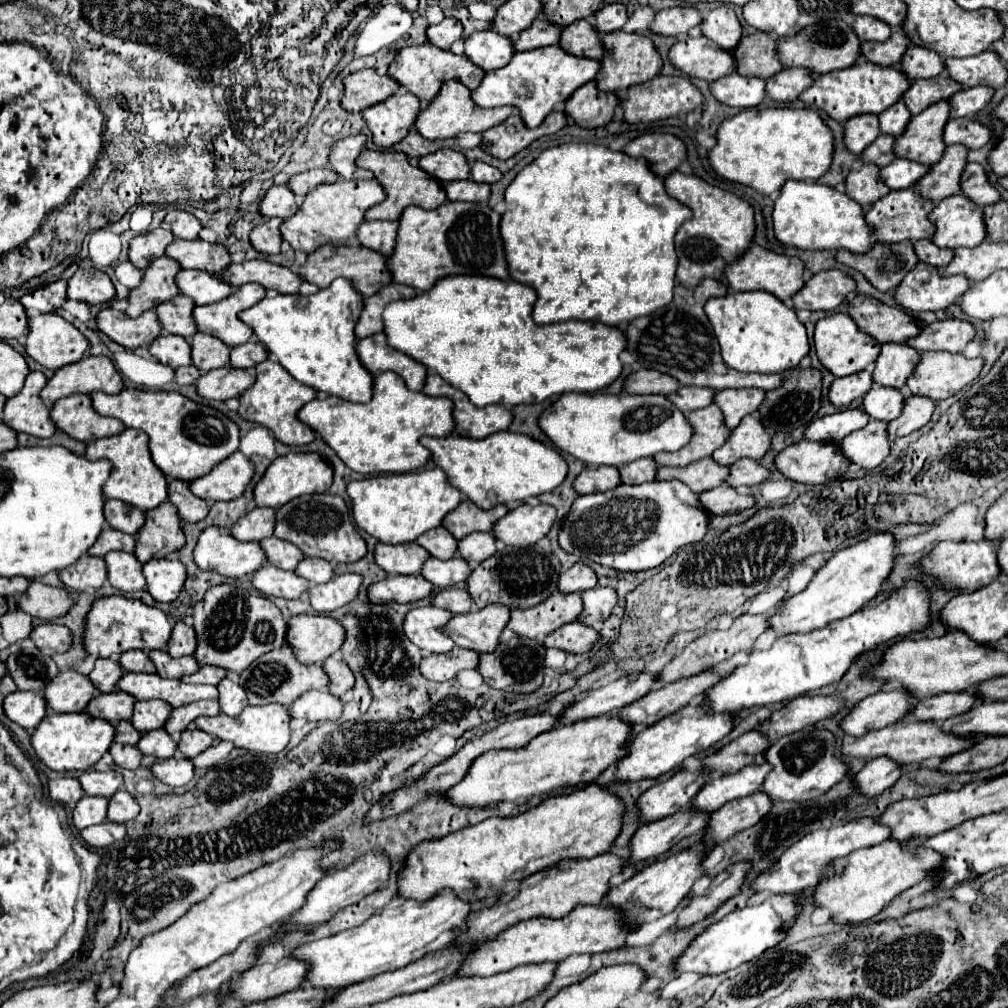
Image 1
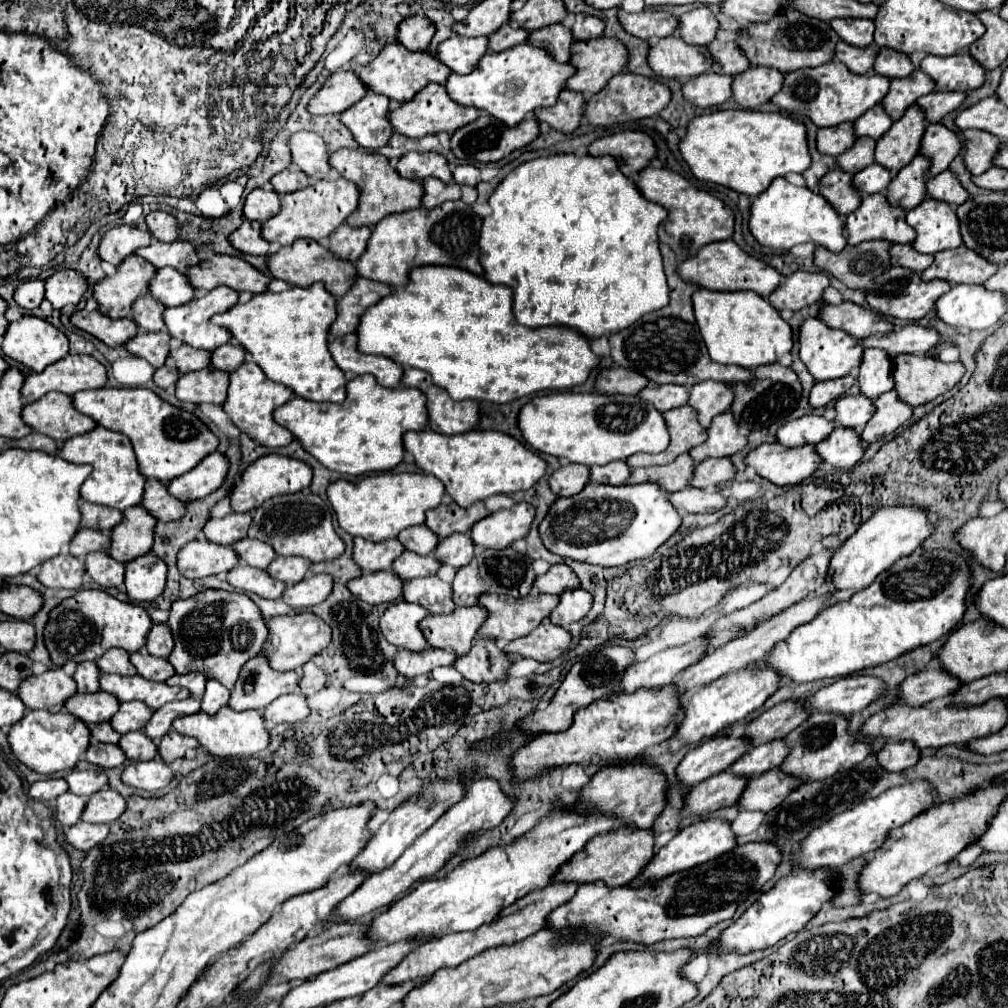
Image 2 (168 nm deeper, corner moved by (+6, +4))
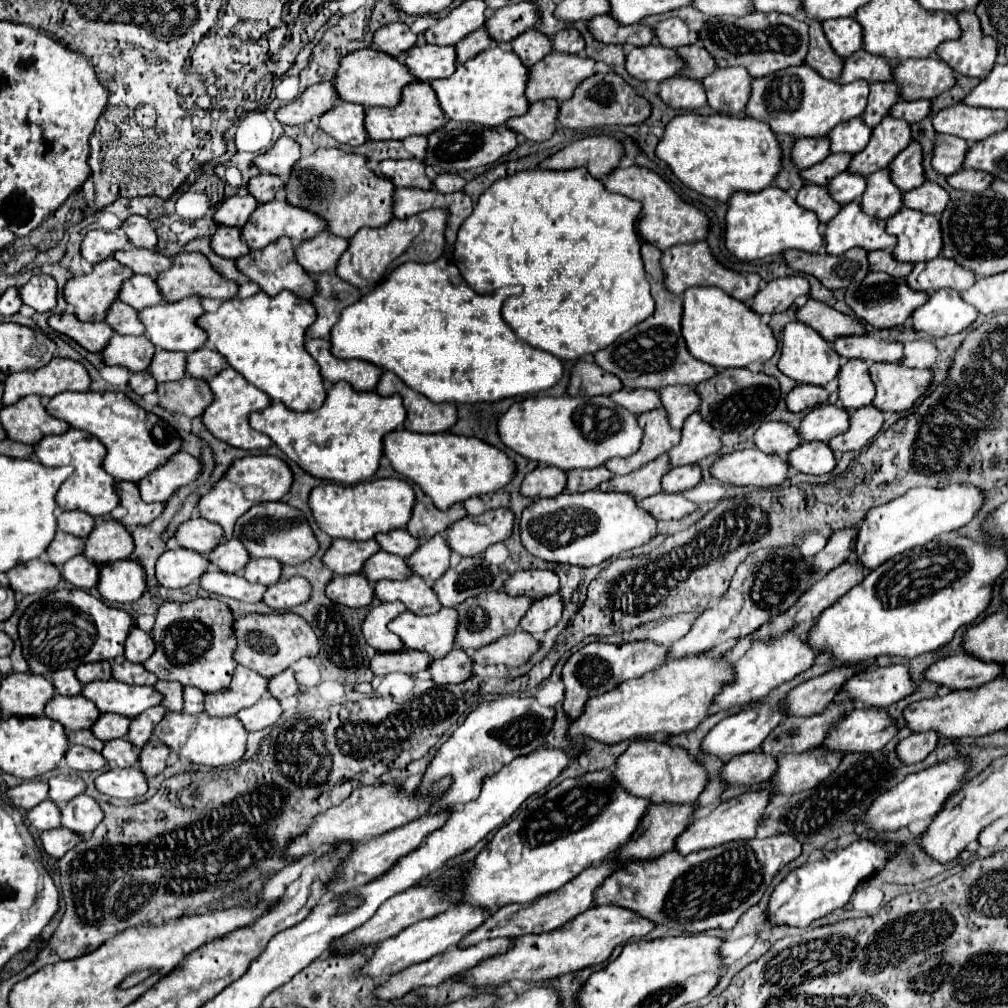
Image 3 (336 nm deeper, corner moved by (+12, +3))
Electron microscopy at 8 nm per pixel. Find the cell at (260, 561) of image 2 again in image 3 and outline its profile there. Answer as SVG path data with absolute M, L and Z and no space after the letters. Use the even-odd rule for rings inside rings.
M230 538L218 544L208 554L208 558L214 566L218 566L222 572L228 572L228 574L242 574L246 564L250 562L250 554L238 538Z

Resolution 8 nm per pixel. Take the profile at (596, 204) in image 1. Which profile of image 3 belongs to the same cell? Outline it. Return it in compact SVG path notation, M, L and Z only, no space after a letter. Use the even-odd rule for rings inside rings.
M584 168L522 170L496 180L480 196L474 212L460 226L452 260L478 294L488 294L490 290L512 284L522 286L518 296L506 298L502 318L516 336L534 348L546 350L560 360L576 360L582 354L594 354L606 348L654 312L654 298L650 296L636 234L640 210L640 202L608 192L606 186Z

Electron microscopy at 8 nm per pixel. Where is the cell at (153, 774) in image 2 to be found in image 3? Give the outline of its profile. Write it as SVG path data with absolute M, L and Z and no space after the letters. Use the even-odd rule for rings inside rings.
M138 766L134 768L114 768L96 778L96 788L112 798L132 800L140 798L148 790L148 778L140 772Z

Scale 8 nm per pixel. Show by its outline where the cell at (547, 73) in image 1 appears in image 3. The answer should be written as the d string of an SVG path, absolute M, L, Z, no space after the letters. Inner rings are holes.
M492 46L480 52L480 56L460 64L450 78L432 80L432 88L438 96L440 108L450 120L500 126L514 116L524 116L530 110L530 102L526 98L528 80L530 70L514 52L502 52L498 46Z

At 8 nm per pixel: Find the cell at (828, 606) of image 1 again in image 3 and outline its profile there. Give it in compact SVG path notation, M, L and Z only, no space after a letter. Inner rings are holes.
M952 484L948 488L914 488L892 502L874 506L872 510L868 510L862 526L858 528L854 562L858 562L868 574L896 554L908 552L916 546L924 546L938 534L962 528L980 510L982 502L984 498L974 486Z

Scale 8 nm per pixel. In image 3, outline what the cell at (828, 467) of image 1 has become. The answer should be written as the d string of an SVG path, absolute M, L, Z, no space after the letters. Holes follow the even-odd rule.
M748 448L720 456L710 472L724 484L734 486L780 486L788 480L790 464L786 458L764 454L758 448Z

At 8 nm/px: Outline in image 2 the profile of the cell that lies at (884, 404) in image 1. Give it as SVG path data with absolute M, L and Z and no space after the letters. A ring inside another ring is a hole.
M850 395L836 401L836 417L834 421L848 429L862 429L870 415L874 415L874 401L864 395Z

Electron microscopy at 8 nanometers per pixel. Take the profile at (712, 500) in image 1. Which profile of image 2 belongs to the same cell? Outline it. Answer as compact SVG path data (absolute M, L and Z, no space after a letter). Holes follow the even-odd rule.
M686 487L682 491L668 495L670 503L686 513L714 513L726 505L726 499L714 489L696 489Z

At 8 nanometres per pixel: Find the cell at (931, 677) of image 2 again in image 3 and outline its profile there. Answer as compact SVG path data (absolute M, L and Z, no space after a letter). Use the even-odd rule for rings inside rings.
M960 650L958 654L936 660L932 666L928 666L924 670L924 678L950 690L970 690L994 680L1000 668L1002 666L986 664Z

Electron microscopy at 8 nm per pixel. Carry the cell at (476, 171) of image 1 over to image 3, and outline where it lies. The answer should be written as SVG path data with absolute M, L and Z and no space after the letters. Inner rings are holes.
M440 174L436 180L434 180L434 186L436 190L448 194L448 192L458 192L458 190L464 190L466 186L466 180L458 174Z

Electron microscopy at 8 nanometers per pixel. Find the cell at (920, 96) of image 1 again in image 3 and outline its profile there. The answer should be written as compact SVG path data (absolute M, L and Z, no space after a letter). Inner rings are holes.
M874 82L870 84L868 106L862 114L864 122L874 128L890 112L890 108L900 100L900 88L896 82Z

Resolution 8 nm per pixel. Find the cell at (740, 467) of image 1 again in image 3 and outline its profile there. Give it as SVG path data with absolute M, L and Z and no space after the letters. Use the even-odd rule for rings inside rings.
M688 464L688 466L678 466L668 472L662 480L662 490L664 492L684 492L694 488L696 484L702 482L702 468L698 464Z

